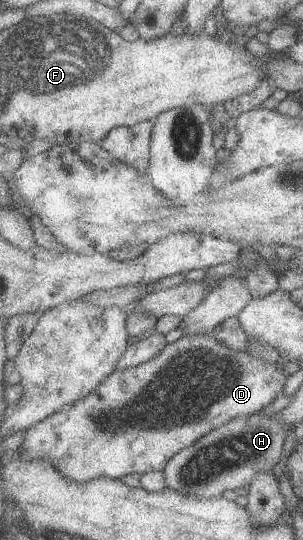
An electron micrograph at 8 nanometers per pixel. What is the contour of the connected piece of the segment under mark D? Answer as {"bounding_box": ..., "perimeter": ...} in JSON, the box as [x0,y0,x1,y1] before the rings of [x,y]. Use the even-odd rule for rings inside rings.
{"bounding_box":[18,332,287,484],"perimeter":[[[215,332],[208,335],[197,336],[184,336],[180,337],[177,341],[168,344],[168,347],[156,359],[150,363],[140,364],[138,367],[128,368],[124,371],[115,371],[103,383],[96,388],[87,398],[80,400],[78,403],[72,405],[68,411],[63,410],[53,416],[48,417],[39,424],[32,426],[25,432],[25,439],[21,444],[18,452],[23,455],[23,460],[26,461],[49,461],[67,477],[68,481],[75,481],[76,483],[83,484],[98,478],[120,479],[130,474],[138,473],[141,476],[153,471],[164,471],[167,468],[168,462],[172,460],[176,454],[182,453],[188,449],[192,444],[198,443],[203,437],[206,437],[210,432],[215,431],[228,422],[236,418],[248,417],[256,415],[259,410],[264,406],[270,405],[277,397],[281,396],[284,386],[286,386],[287,377],[282,372],[283,366],[276,365],[275,363],[269,364],[264,360],[252,356],[251,351],[235,352],[234,349],[228,348],[224,345]]]}

